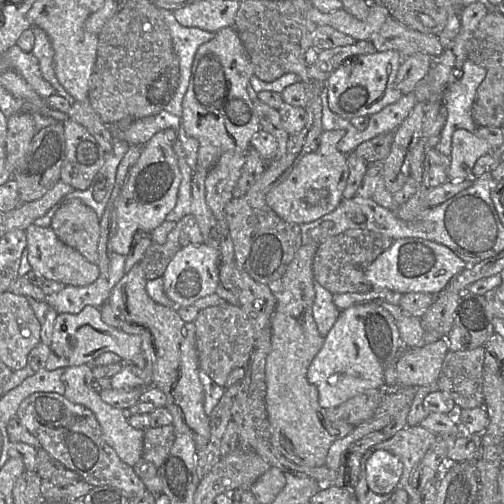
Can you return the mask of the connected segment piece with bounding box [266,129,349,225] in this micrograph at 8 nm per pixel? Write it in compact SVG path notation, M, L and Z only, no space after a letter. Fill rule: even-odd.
M342 129L323 130L317 148L305 154L287 178L266 195L267 205L280 218L300 225L316 221L338 207L349 177L347 155L337 148L345 134Z

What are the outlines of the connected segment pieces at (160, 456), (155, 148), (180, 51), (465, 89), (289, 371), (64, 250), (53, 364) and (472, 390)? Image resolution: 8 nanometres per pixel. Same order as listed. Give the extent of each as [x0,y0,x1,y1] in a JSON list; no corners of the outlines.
[[142,424,175,468],[111,131,181,256],[159,9,215,118],[436,59,485,155],[266,245,355,468],[26,224,100,286],[44,306,141,371],[437,346,484,410]]

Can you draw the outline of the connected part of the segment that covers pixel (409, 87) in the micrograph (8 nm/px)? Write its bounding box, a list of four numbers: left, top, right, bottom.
[397,53,433,95]

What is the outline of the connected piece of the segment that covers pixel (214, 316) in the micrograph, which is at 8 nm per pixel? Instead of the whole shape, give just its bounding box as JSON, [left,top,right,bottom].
[194,303,255,387]

